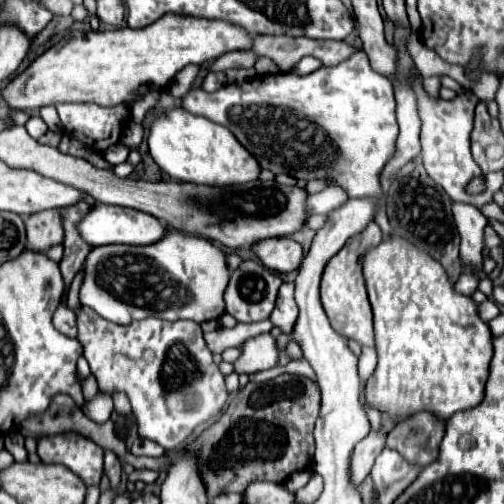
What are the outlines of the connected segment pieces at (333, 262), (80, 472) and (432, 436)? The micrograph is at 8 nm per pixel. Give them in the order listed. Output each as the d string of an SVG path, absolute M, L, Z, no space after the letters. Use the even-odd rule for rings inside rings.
M372 222L372 226L368 226L368 230L364 230L364 234L360 234L358 238L360 238L360 248L356 252L350 252L344 246L338 254L334 254L334 258L330 258L328 266L324 266L324 274L322 274L322 282L320 282L320 302L322 302L326 316L334 330L338 330L346 338L360 342L362 346L374 346L372 308L368 302L366 284L364 284L364 276L362 276L362 258L364 258L368 246L376 246L376 242L382 242L382 232L378 228L378 224Z
M62 432L38 440L38 456L42 462L68 466L86 486L100 484L104 466L104 448L76 432Z
M418 412L398 422L386 438L386 446L398 450L408 462L416 466L428 466L440 454L440 442L444 436L444 424L438 422L430 412ZM428 436L428 452L426 452Z

